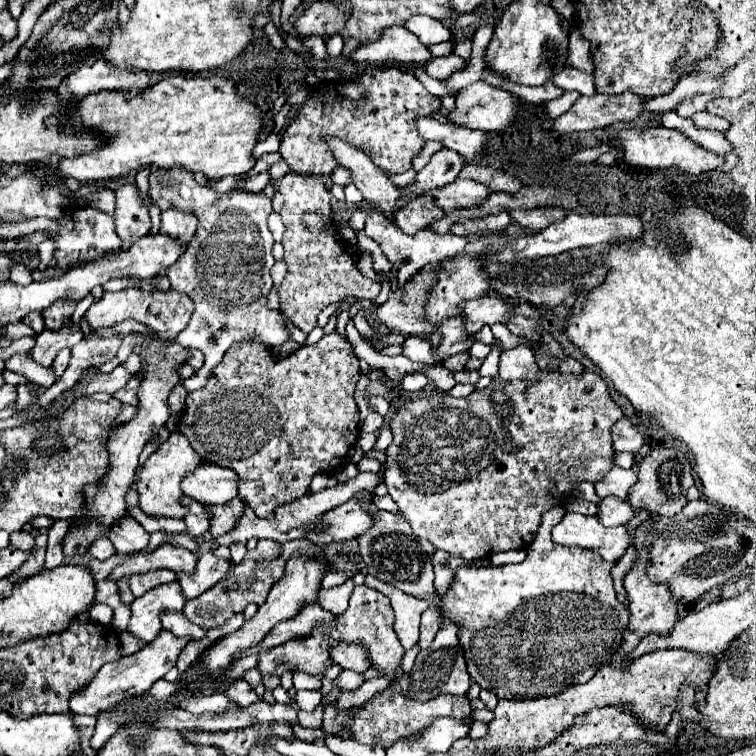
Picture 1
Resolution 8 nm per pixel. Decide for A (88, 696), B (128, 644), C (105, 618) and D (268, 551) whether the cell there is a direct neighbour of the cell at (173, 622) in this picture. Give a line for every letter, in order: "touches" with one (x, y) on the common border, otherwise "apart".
A: touches (176, 635)
B: apart
C: apart
D: touches (192, 621)

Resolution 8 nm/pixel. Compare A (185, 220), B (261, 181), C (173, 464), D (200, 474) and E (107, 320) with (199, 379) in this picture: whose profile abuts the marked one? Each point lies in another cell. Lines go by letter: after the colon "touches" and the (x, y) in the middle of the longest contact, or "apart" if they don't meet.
A: touches (184, 210)
B: touches (249, 191)
C: apart
D: apart
E: touches (187, 297)

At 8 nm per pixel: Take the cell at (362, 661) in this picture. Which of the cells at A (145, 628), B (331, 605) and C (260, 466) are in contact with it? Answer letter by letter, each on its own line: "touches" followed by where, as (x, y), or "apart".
A: apart
B: apart
C: apart

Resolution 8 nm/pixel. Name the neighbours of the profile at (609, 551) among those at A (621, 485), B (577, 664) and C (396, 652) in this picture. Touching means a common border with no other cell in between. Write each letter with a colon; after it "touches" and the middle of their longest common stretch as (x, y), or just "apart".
A: apart
B: touches (576, 546)
C: apart

